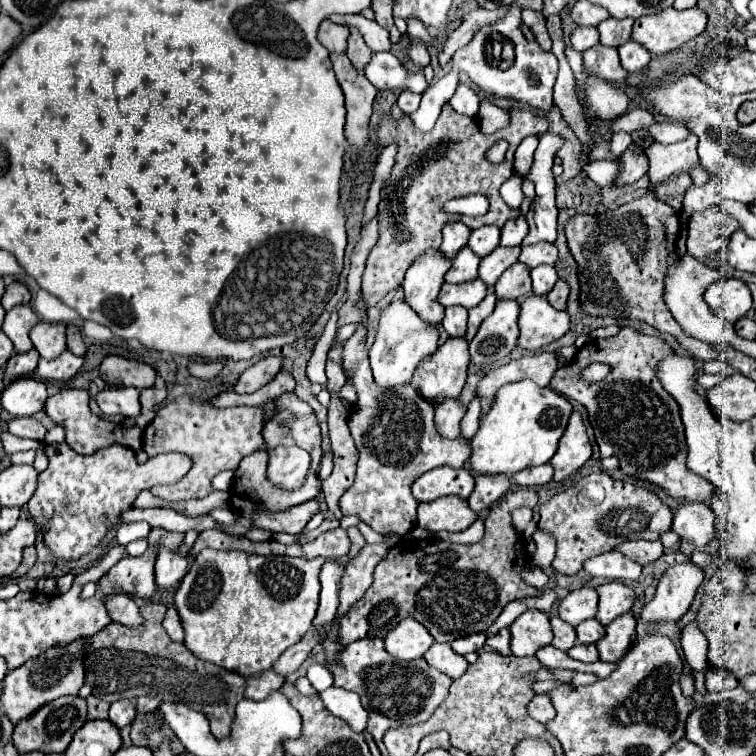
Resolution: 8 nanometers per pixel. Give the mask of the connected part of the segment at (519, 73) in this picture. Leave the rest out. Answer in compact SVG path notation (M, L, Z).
M512 6L504 18L482 26L474 38L454 52L452 66L470 76L484 92L520 100L532 108L548 112L552 108L552 88L558 74L558 60L552 52L544 52L532 30L526 30L520 18L520 8Z

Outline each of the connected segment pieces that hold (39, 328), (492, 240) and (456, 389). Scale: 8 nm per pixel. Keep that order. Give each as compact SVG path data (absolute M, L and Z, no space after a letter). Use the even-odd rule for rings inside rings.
M38 322L30 330L30 340L34 348L40 352L42 358L56 358L66 348L66 324L50 324L50 322Z
M482 226L478 230L474 230L470 234L470 240L468 240L468 248L484 258L488 256L494 248L498 248L498 242L500 242L500 228L498 226Z
M448 338L436 354L420 362L410 384L434 406L446 398L458 398L466 384L468 362L468 342L464 338Z

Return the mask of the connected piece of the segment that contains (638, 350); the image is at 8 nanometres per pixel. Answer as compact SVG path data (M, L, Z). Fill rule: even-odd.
M622 328L616 336L586 342L568 366L556 370L550 380L550 388L560 392L562 396L574 398L588 410L602 458L618 456L620 470L624 474L648 480L664 488L678 502L700 500L710 504L714 486L706 478L688 470L688 444L680 420L680 406L662 388L656 376L658 364L672 354L672 348L662 338L644 336L632 328ZM592 362L608 362L612 366L612 372L606 376L606 380L582 380L582 370Z

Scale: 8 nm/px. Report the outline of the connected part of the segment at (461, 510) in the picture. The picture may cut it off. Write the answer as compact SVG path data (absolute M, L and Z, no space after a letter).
M444 496L426 504L418 504L418 526L428 532L462 532L476 520L476 514L468 508L466 500Z

